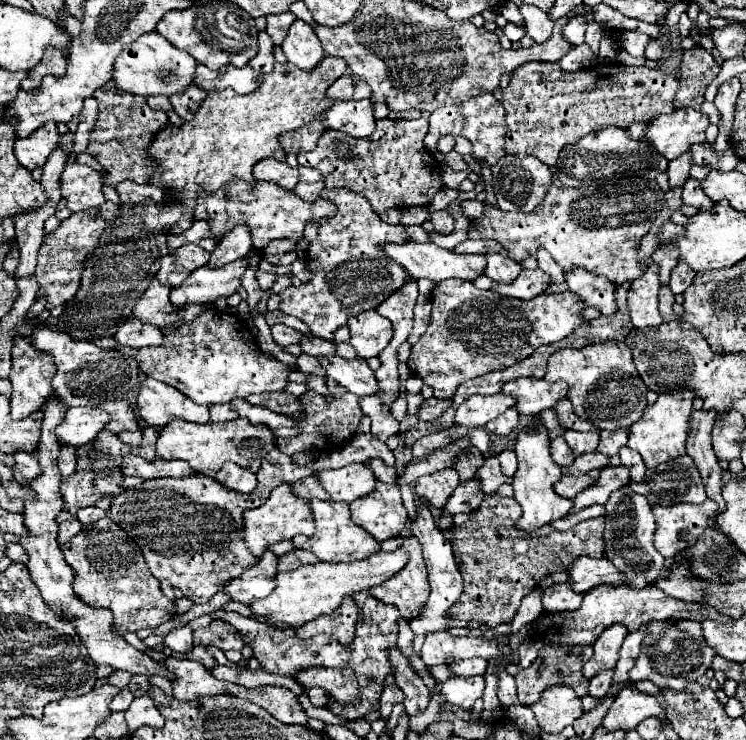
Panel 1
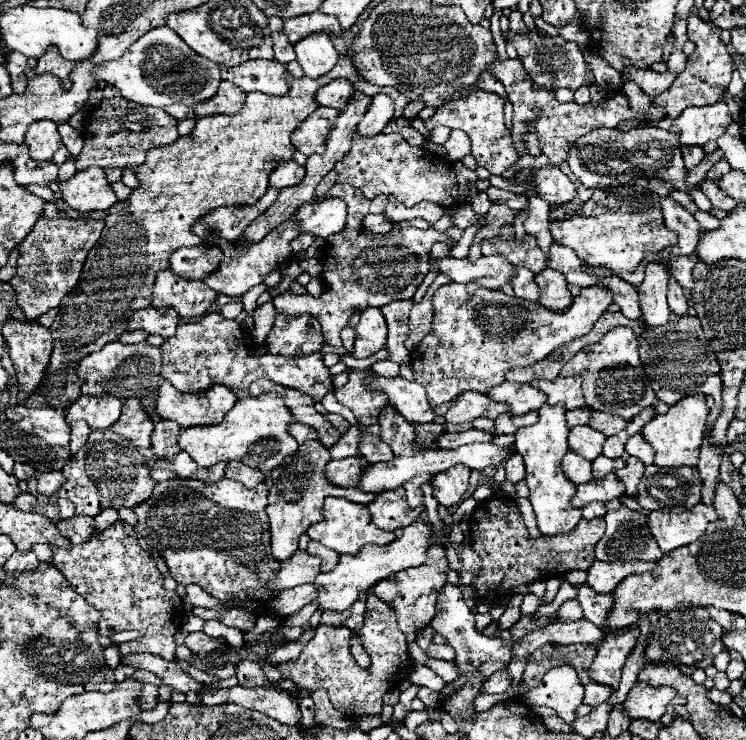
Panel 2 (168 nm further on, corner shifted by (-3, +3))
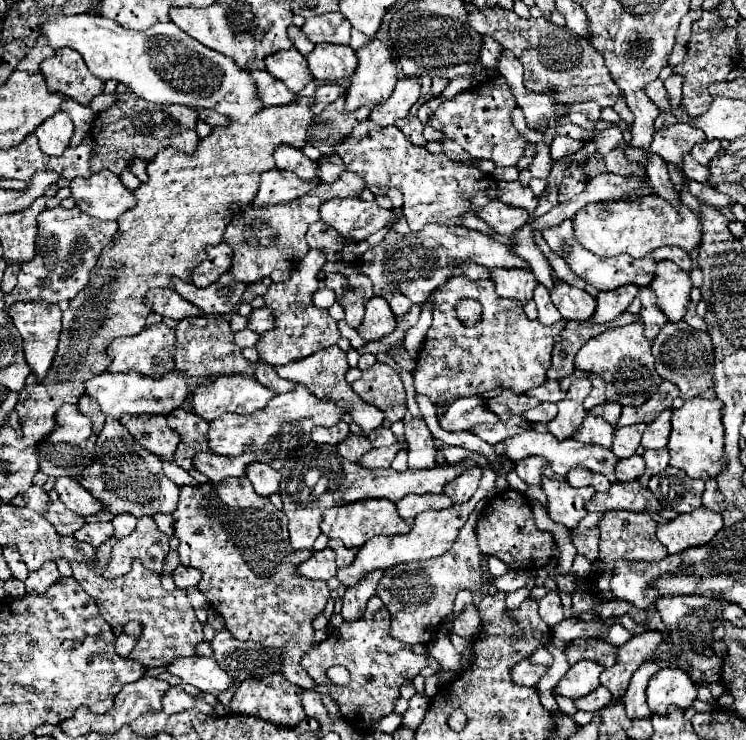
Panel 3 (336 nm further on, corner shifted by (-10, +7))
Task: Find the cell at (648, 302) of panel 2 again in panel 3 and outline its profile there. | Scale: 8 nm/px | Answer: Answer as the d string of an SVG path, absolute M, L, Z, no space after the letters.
M659 261L649 287L655 291L657 305L663 313L667 313L669 321L677 323L685 317L693 283L683 269L679 269L673 261Z

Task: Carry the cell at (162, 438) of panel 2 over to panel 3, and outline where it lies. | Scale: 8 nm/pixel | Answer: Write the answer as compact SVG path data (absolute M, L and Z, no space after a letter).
M179 407L167 415L167 423L171 429L175 429L181 435L181 443L175 451L175 463L185 471L191 471L195 467L193 465L195 453L209 451L209 445L207 445L209 421L203 421L193 411Z

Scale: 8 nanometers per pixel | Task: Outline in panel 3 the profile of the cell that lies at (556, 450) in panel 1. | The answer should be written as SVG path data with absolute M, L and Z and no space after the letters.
M571 469L571 473L567 473L567 483L571 487L595 487L595 491L607 491L611 487L607 477L587 469Z

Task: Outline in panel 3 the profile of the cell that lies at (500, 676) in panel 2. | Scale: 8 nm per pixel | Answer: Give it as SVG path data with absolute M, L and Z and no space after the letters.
M523 659L513 667L513 681L517 685L533 687L545 675L545 671L547 671L545 665L537 665L537 663L531 663L529 659Z

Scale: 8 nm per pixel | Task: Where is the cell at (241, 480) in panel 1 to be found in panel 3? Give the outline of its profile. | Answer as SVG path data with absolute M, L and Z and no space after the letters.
M253 463L247 467L247 479L253 483L253 487L259 495L271 497L279 489L281 473L271 469L267 463Z

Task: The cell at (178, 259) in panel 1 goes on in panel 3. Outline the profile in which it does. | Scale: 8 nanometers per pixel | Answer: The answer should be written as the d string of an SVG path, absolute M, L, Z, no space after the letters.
M223 241L207 249L207 259L193 271L193 285L207 287L231 269L231 247Z

